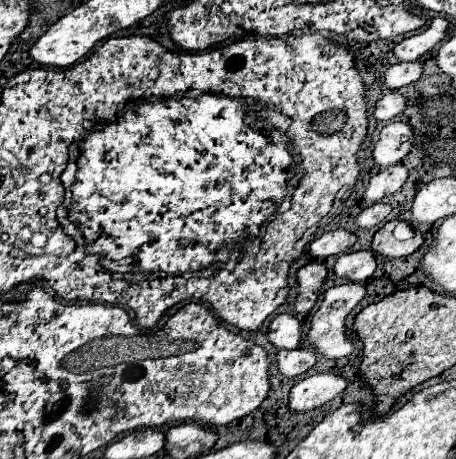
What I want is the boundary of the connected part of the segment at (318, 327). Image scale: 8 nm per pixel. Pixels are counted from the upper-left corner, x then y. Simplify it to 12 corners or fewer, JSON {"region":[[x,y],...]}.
{"region":[[355,282],[331,286],[309,318],[317,354],[343,358],[353,352],[345,316],[361,302]]}

